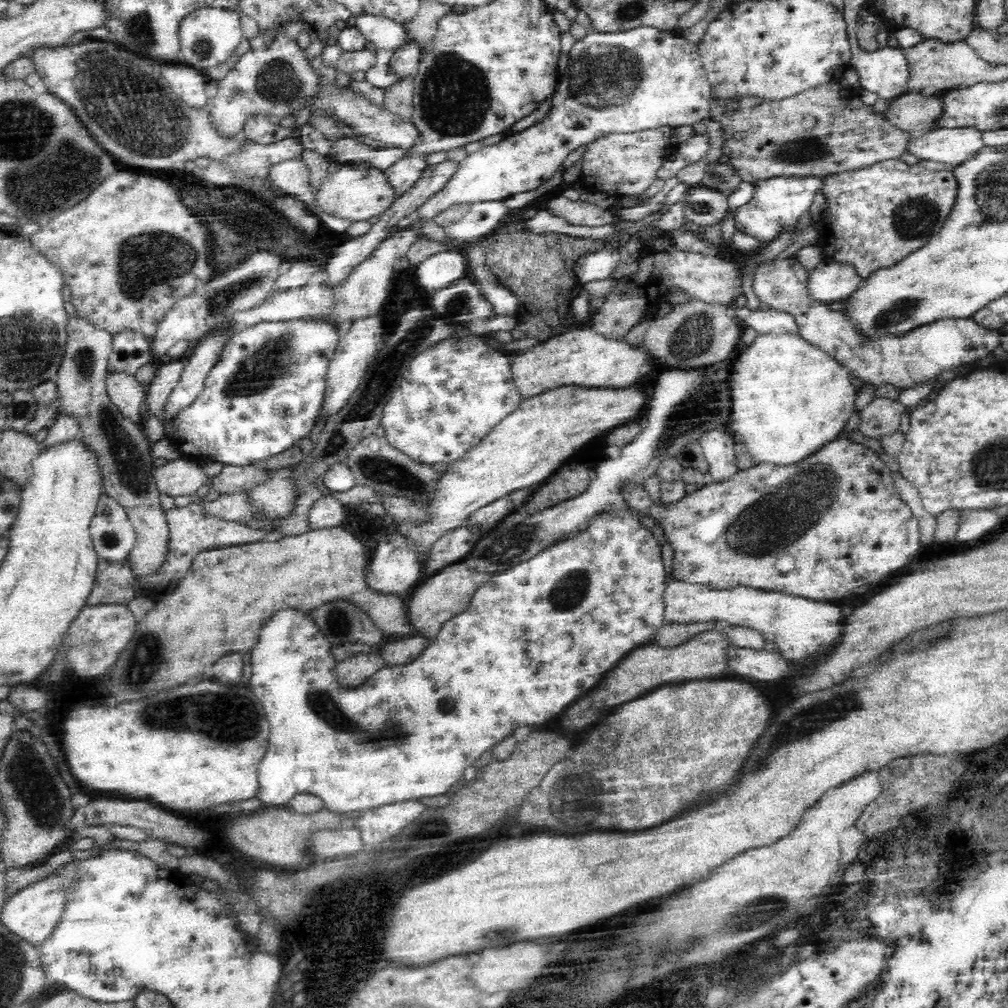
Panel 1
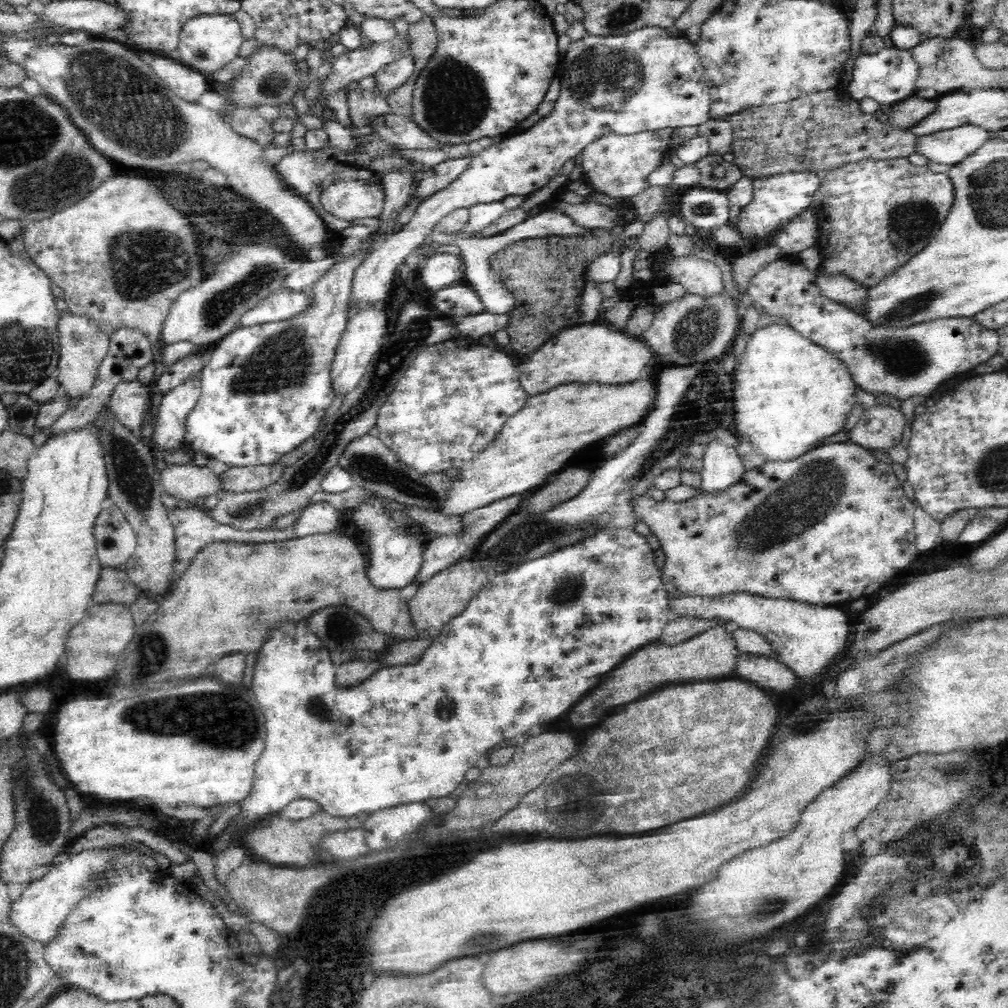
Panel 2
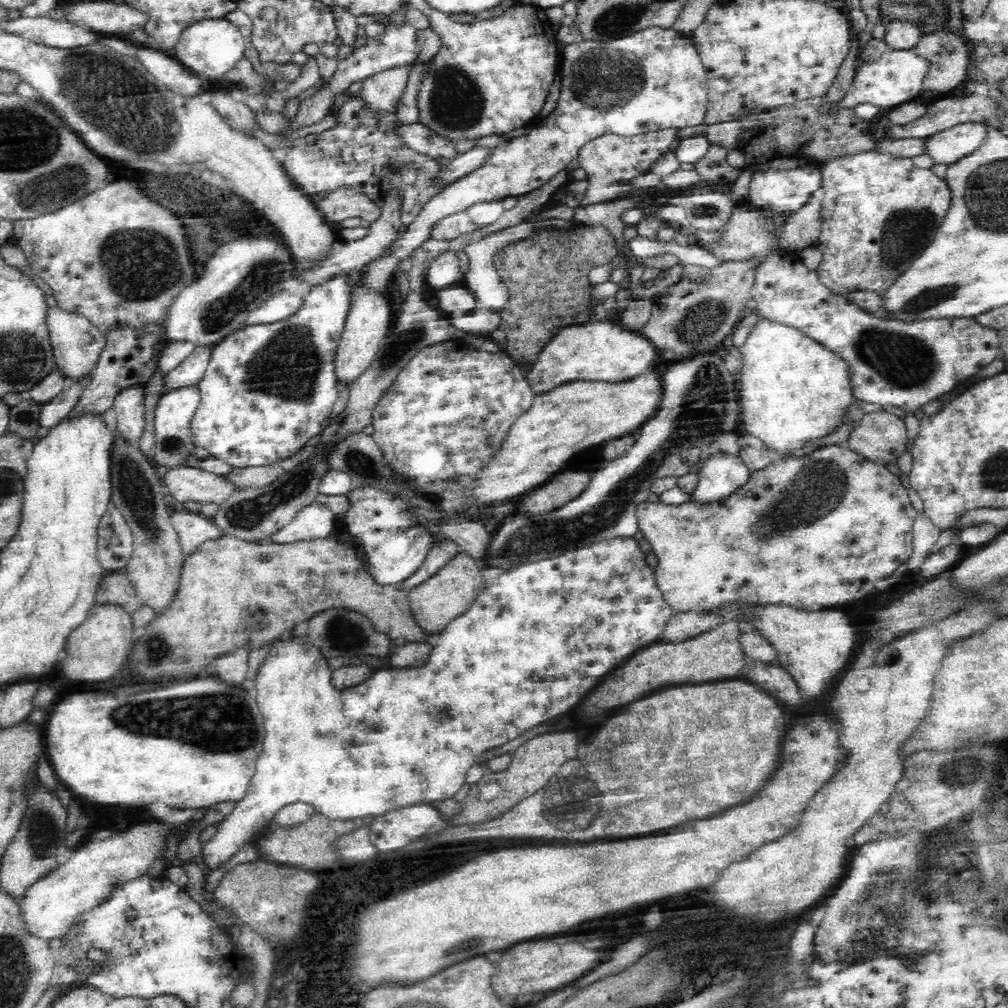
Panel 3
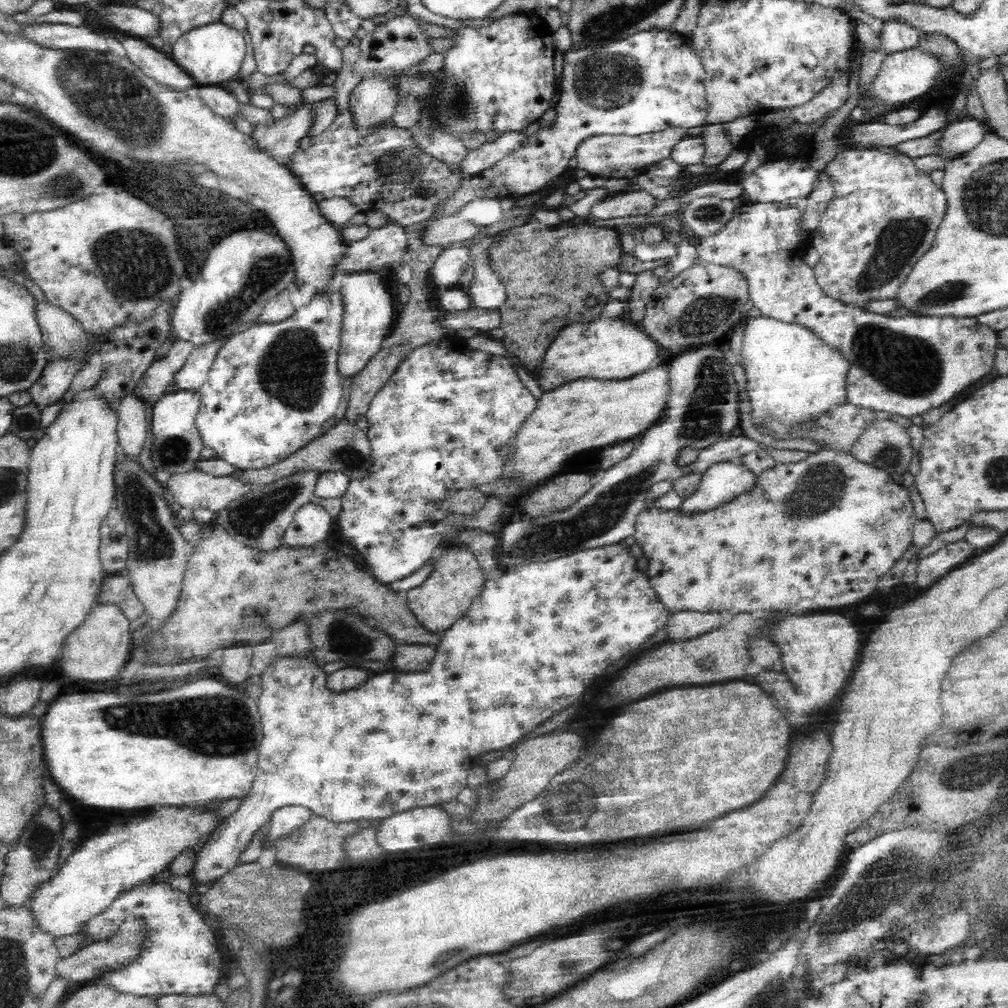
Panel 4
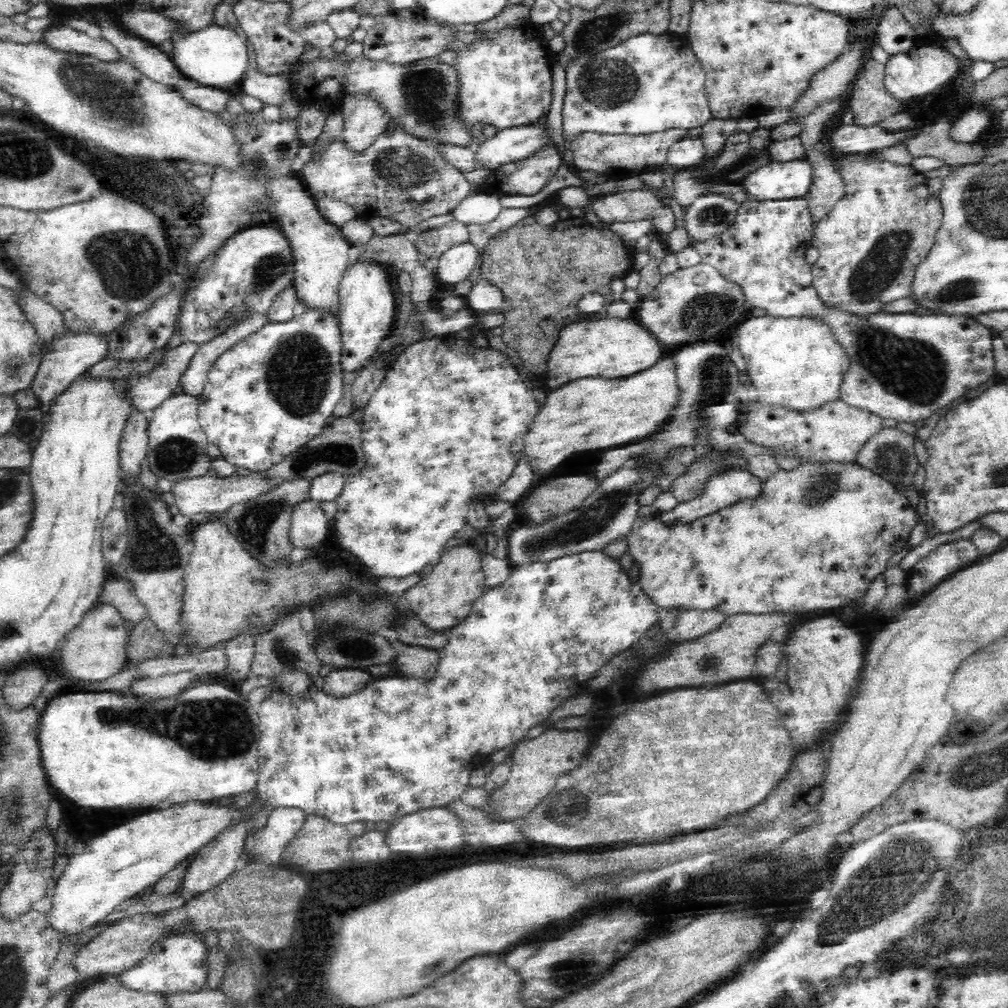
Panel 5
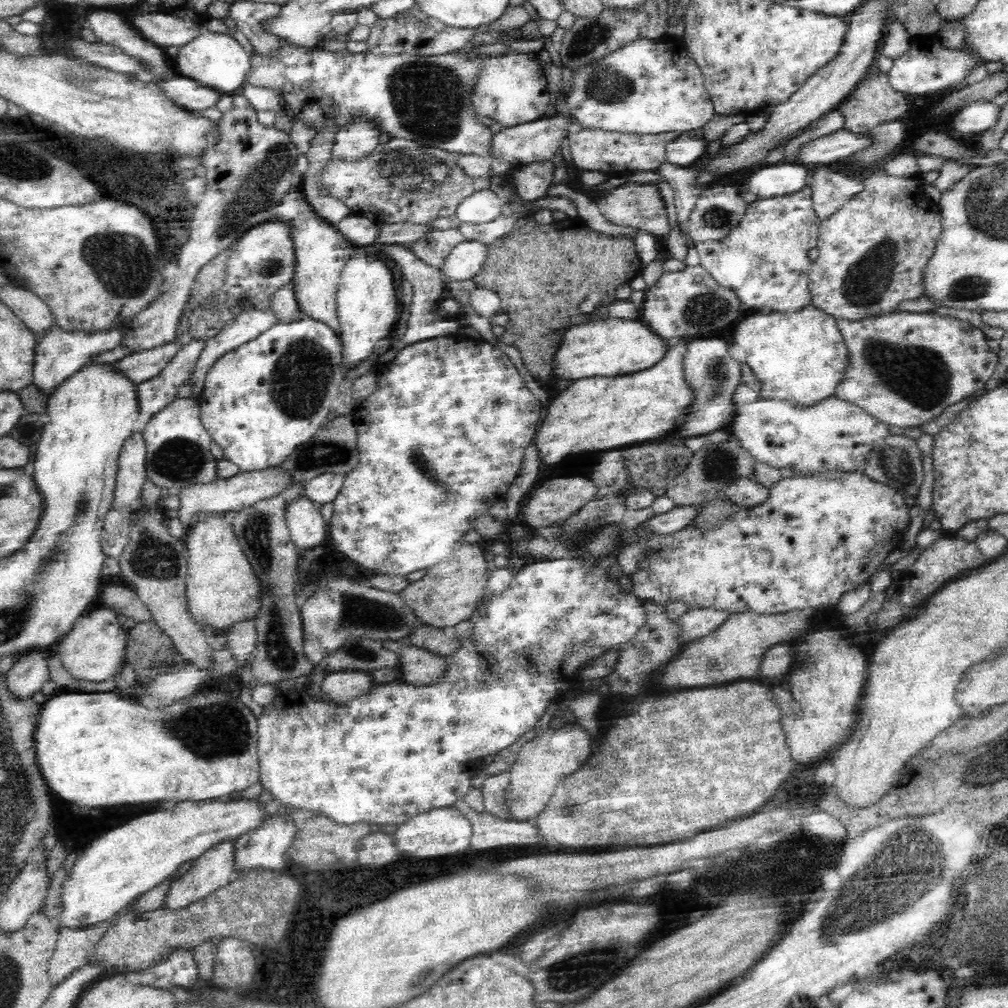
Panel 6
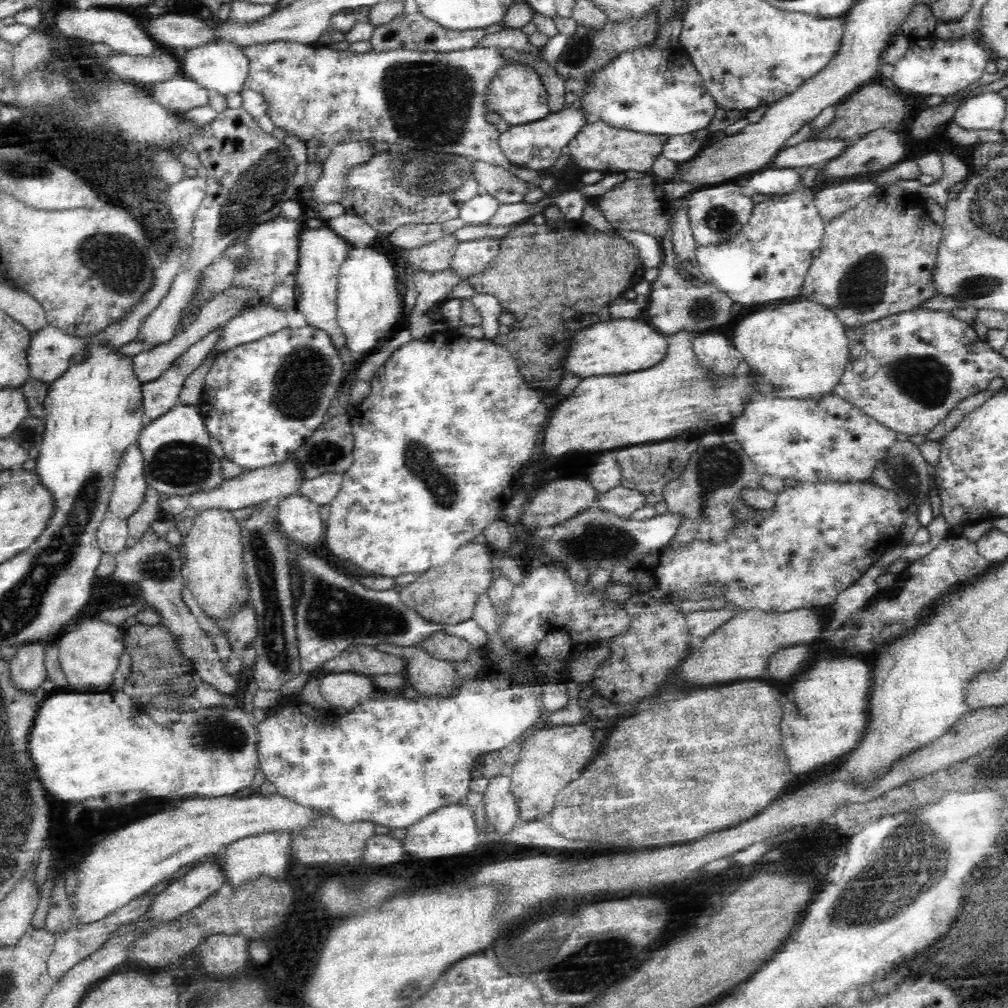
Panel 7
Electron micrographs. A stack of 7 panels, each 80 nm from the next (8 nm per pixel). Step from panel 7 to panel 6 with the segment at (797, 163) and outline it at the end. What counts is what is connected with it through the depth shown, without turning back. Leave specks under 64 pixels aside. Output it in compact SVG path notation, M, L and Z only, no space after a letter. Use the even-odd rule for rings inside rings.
M842 128L820 136L817 140L804 142L793 162L801 163L804 166L829 164L870 146L872 142L874 140L870 139L869 132L863 131L860 134L854 134Z

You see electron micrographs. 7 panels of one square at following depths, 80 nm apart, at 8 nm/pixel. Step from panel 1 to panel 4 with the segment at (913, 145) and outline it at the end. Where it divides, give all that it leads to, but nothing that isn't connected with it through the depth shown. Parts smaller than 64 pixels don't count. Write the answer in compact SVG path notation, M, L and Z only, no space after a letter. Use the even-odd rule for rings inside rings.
M973 117L958 120L944 128L944 134L939 141L938 156L949 163L955 156L964 156L985 138L982 118Z

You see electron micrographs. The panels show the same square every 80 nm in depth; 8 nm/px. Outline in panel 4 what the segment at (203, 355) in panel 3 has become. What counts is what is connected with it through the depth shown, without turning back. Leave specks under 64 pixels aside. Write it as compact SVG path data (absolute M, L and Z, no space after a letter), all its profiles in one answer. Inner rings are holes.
M224 337L218 341L208 342L197 347L184 367L175 375L174 385L176 385L176 388L198 392L200 386L207 382L209 371L218 355L219 348L227 340L228 338Z

